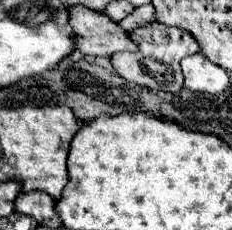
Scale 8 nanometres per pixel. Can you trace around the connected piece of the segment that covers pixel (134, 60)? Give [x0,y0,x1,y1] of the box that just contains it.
[111,22,197,92]

